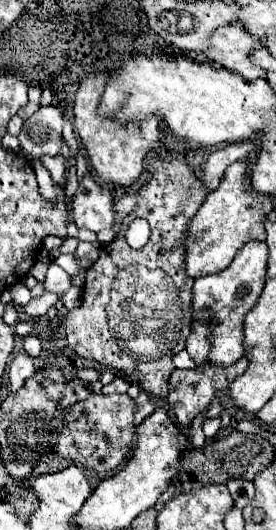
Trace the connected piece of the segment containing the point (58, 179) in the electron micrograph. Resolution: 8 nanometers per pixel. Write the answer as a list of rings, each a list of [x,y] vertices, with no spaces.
[[[56,155],[56,157],[44,157],[42,159],[42,165],[50,171],[52,175],[52,181],[56,185],[64,185],[64,175],[66,175],[66,159],[62,155]]]

